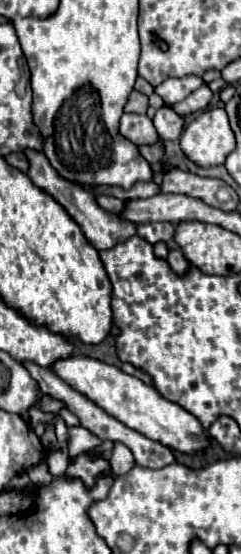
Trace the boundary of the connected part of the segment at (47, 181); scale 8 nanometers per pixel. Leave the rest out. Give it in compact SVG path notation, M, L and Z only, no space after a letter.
M24 149L24 155L28 159L28 177L34 181L34 185L38 185L42 191L50 193L64 209L66 213L80 225L82 233L86 235L86 239L90 241L90 245L94 245L98 251L110 249L114 247L118 241L126 241L128 237L132 237L136 233L136 223L126 221L124 217L116 215L116 213L108 213L102 207L98 207L96 203L96 195L92 191L86 191L78 185L72 185L70 181L62 179L48 163L48 159L44 157L44 153L34 153L34 149Z

